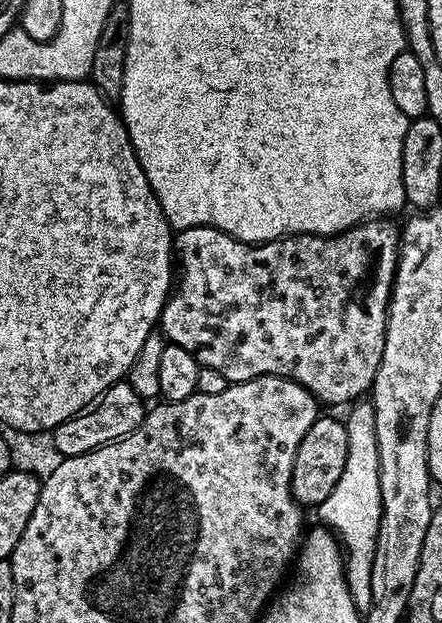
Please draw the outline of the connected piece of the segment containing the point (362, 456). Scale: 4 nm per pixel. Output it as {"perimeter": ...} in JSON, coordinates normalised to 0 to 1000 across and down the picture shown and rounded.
{"perimeter":[[[805,645],[785,657],[783,679],[792,716],[783,722],[783,754],[765,767],[765,780],[747,787],[747,799],[719,812],[722,839],[765,862],[778,894],[778,928],[790,939],[830,941],[837,921],[851,917],[846,883],[855,844],[864,831],[864,787],[860,785],[860,743],[855,703],[846,684],[846,652],[837,645]]]}

